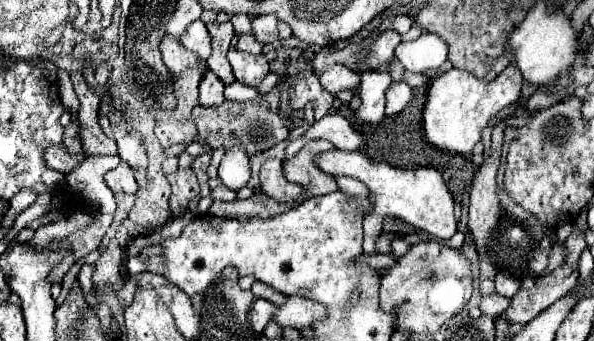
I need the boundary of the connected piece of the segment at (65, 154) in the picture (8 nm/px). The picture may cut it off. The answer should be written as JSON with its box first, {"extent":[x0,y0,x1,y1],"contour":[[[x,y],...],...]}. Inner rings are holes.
{"extent":[45,144,83,174],"contour":[[[55,144],[45,150],[45,164],[61,174],[69,174],[73,168],[83,164],[83,156],[71,154],[65,144]]]}

